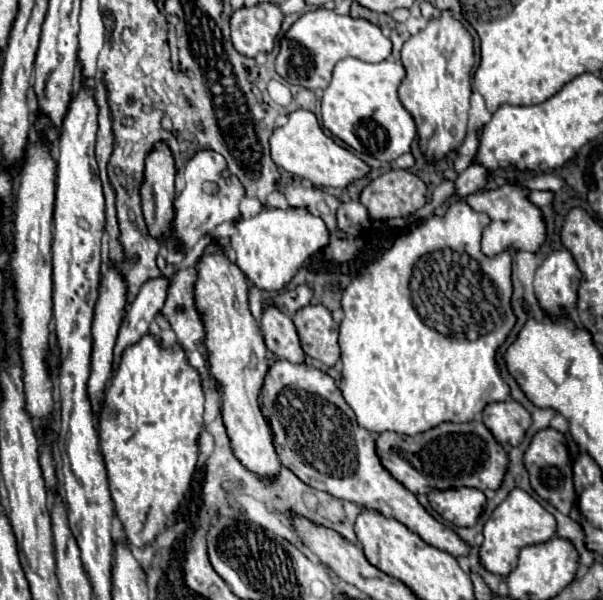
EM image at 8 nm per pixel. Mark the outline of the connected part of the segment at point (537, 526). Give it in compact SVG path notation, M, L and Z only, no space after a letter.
M514 488L506 500L492 512L490 520L484 524L484 542L480 546L480 560L482 564L500 576L508 576L518 564L518 552L524 546L540 544L550 540L556 534L556 520L554 516L540 506L526 490Z

